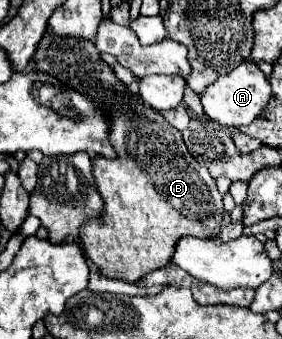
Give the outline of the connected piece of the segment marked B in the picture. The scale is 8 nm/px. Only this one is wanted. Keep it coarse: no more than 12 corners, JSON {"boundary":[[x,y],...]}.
{"boundary":[[47,27],[33,69],[107,109],[103,217],[79,233],[137,283],[213,237],[215,179],[93,41]]}

